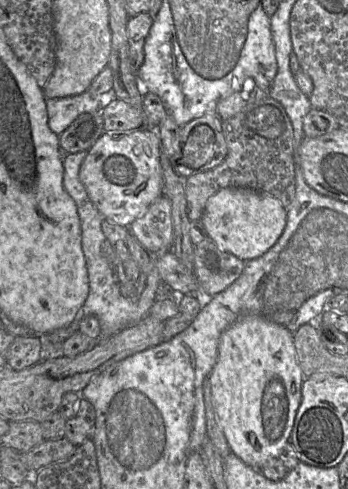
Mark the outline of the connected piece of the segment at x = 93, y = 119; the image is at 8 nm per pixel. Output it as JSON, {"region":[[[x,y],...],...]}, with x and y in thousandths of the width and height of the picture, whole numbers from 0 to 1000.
{"region":[[[296,225],[244,229],[175,272],[172,301],[193,315],[253,309],[296,272]]]}

